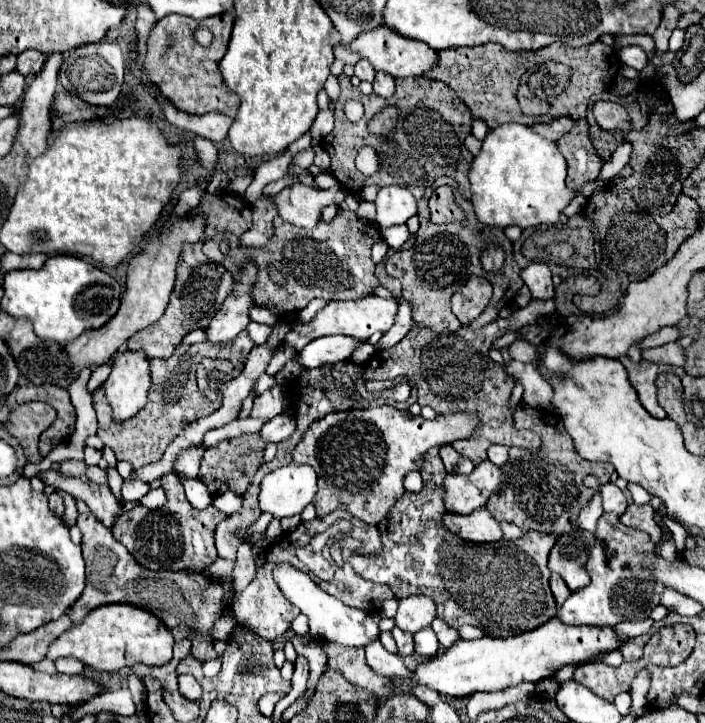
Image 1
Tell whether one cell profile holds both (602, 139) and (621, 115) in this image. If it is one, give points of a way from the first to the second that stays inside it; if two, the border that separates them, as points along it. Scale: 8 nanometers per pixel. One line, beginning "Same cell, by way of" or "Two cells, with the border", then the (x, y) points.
Two cells, with the border (591, 111), (591, 113), (593, 113), (594, 115), (594, 118), (596, 119), (596, 122), (601, 127), (604, 127), (606, 130), (626, 130)

